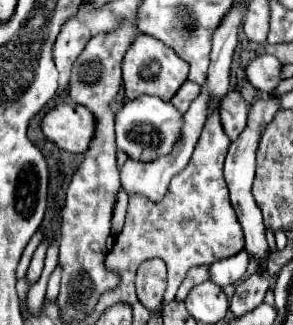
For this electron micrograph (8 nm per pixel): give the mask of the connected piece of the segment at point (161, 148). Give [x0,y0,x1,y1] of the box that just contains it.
[115,96,183,162]

